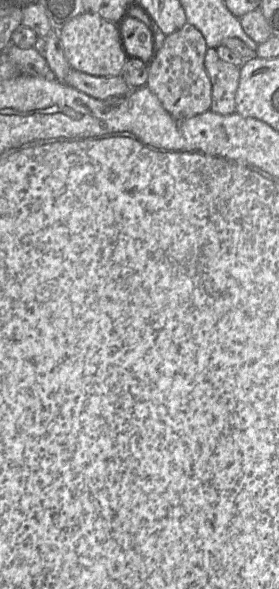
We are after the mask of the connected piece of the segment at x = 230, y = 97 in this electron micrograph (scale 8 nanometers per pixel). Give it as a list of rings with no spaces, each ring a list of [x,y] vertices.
[[[208,48],[205,53],[204,67],[211,83],[210,110],[220,115],[234,113],[240,66],[224,62],[218,57],[215,48]]]

